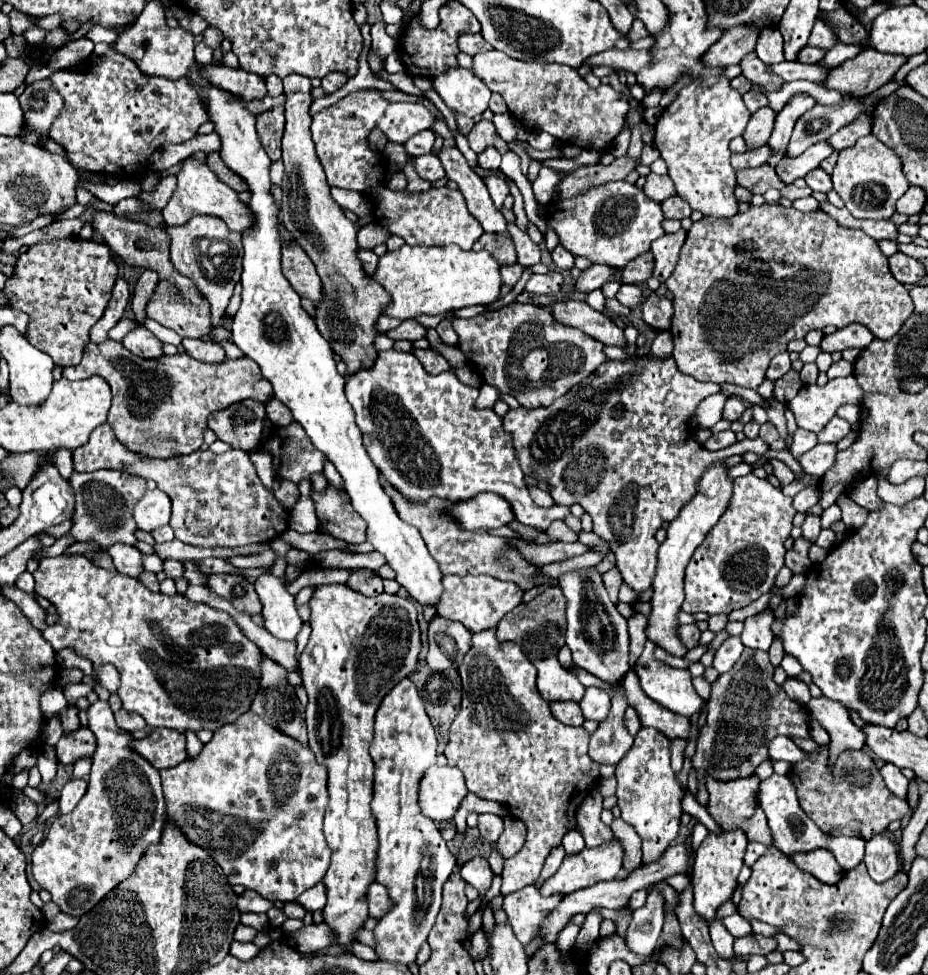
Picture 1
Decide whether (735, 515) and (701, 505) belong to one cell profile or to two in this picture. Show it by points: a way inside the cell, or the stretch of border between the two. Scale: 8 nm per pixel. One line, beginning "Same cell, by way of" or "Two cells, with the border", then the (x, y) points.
Two cells, with the border (684, 583), (685, 569), (695, 549), (703, 543), (707, 533), (713, 529), (719, 522), (721, 515), (727, 510), (729, 501), (733, 496), (732, 480)

